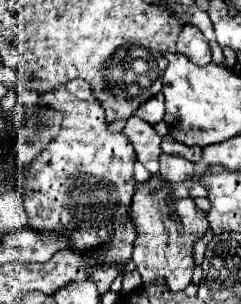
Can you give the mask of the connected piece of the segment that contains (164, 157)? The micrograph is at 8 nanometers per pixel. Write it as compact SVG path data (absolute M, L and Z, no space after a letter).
M161 153L161 177L165 181L183 181L183 177L187 177L193 169L189 169L189 165L193 165L191 161L185 161L181 157L171 157L167 153Z

